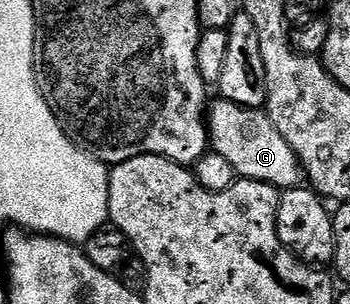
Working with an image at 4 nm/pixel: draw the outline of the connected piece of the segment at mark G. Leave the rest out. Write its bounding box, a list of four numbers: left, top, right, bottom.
[206,100,302,188]

